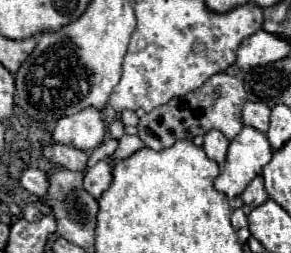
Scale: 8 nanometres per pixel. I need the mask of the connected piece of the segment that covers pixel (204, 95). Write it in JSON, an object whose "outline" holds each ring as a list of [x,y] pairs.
{"outline":[[[218,72],[210,76],[204,86],[198,90],[184,94],[182,98],[172,98],[166,106],[160,106],[152,112],[146,112],[138,122],[138,138],[144,146],[152,150],[170,148],[176,140],[192,140],[194,136],[204,136],[206,132],[220,130],[228,140],[236,138],[242,130],[242,106],[248,100],[244,84],[240,78],[230,76],[226,72]]]}

